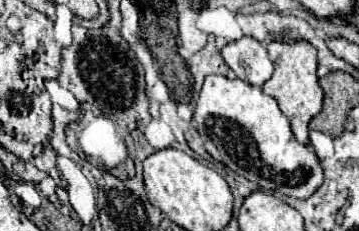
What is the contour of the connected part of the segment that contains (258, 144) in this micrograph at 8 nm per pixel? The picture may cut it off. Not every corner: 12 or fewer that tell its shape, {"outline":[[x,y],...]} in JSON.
{"outline":[[205,76],[193,124],[237,176],[297,200],[323,182],[277,100]]}

